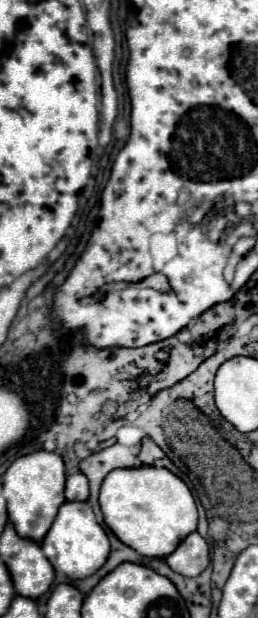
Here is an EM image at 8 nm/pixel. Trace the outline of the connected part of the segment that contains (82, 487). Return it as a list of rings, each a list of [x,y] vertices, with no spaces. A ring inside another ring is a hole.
[[[75,472],[67,476],[67,486],[65,486],[65,498],[67,500],[87,500],[89,496],[89,482],[83,472]]]

